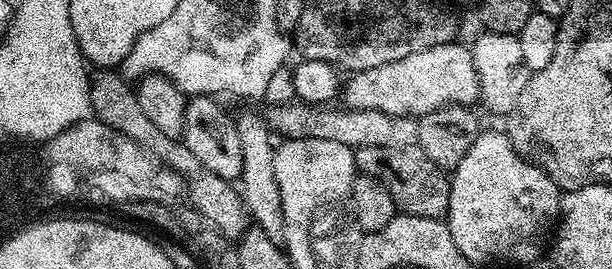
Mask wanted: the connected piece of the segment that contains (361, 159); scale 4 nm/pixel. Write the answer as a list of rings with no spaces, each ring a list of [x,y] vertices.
[[[393,143],[382,147],[358,147],[354,152],[357,174],[378,179],[378,183],[382,183],[386,191],[390,191],[390,199],[394,199],[401,214],[435,221],[447,218],[450,203],[449,178],[445,170],[439,169],[420,150],[419,145]]]

